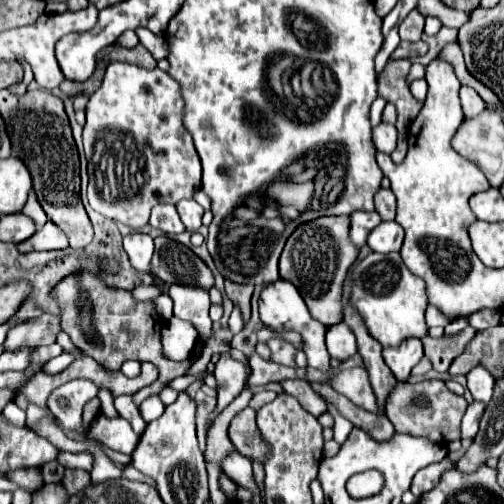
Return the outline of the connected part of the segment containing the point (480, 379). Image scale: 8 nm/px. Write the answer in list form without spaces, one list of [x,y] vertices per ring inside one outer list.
[[[482,367],[472,369],[466,375],[466,379],[468,379],[468,389],[470,389],[474,401],[480,401],[480,403],[490,403],[492,401],[494,379],[486,369],[482,369]]]

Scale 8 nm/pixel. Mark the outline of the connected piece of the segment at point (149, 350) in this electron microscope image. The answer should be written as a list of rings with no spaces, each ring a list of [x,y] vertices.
[[[80,271],[64,277],[52,291],[50,297],[56,299],[60,307],[60,327],[70,335],[72,343],[84,353],[96,359],[100,365],[112,371],[120,370],[127,360],[148,361],[158,367],[158,379],[133,395],[137,407],[150,395],[160,391],[174,377],[186,375],[192,367],[192,359],[170,361],[162,351],[160,315],[154,311],[151,301],[136,302],[130,291],[110,287],[100,275],[90,271]]]

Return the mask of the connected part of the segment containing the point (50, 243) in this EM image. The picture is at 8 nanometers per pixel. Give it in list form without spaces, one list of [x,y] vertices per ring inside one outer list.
[[[48,221],[30,239],[22,241],[18,245],[18,251],[20,253],[30,253],[30,251],[52,251],[52,249],[66,249],[66,247],[68,247],[66,233],[56,223]]]

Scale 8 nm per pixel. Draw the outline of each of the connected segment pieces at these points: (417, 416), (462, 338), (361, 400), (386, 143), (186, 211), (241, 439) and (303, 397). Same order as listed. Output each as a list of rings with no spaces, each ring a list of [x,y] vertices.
[[[428,379],[414,385],[398,381],[386,397],[386,415],[394,423],[396,433],[426,437],[442,445],[460,437],[460,421],[466,407],[466,399],[448,391],[440,379]]]
[[[472,327],[462,329],[458,335],[452,337],[440,337],[440,339],[432,339],[432,337],[424,337],[424,355],[432,361],[432,367],[436,371],[448,371],[450,363],[466,349],[466,345],[472,341],[472,337],[476,335],[476,331]]]
[[[364,367],[342,371],[340,375],[336,375],[332,379],[332,387],[340,395],[348,397],[354,405],[358,405],[358,407],[362,407],[366,411],[376,413],[376,415],[384,414],[380,411],[378,403],[376,403],[376,395],[374,395],[370,379],[368,379]]]
[[[380,123],[372,131],[372,139],[374,139],[374,145],[376,145],[378,151],[390,155],[396,149],[396,127]]]
[[[182,199],[176,203],[176,209],[180,213],[180,219],[182,223],[186,225],[186,229],[190,233],[198,231],[198,227],[202,225],[202,215],[204,215],[204,209],[194,201],[194,199]]]
[[[246,407],[234,415],[228,427],[228,437],[240,455],[256,461],[264,455],[264,443],[260,443],[260,433],[256,431],[256,411],[252,407]]]
[[[286,379],[286,381],[282,381],[280,385],[282,385],[284,393],[296,397],[298,403],[300,403],[308,413],[312,413],[314,417],[318,417],[318,415],[322,415],[322,413],[326,411],[326,401],[324,401],[324,397],[320,397],[320,395],[312,389],[312,385],[310,385],[308,381],[302,381],[302,379]]]

